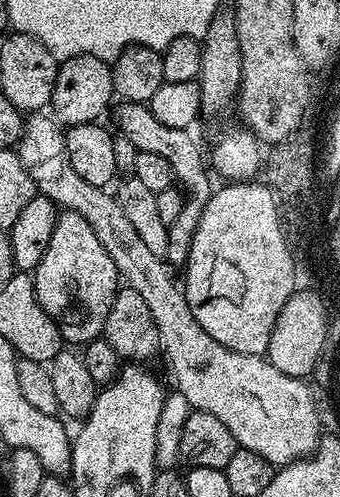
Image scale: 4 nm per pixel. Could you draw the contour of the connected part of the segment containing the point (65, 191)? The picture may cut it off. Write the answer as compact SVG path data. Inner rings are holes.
M50 114L27 115L25 117L25 128L22 139L18 141L16 151L19 158L22 159L22 165L30 171L30 177L32 178L35 189L37 189L41 195L47 196L53 204L58 205L59 209L67 212L76 212L80 214L82 218L88 218L88 224L96 230L96 236L100 238L100 242L104 242L104 250L108 250L108 256L112 258L112 262L116 262L116 270L118 271L119 277L124 281L125 287L136 290L136 294L140 294L140 298L144 298L144 302L148 302L148 310L152 310L152 322L156 322L158 333L160 334L161 351L163 353L166 351L166 356L170 359L170 372L174 375L175 382L178 383L175 384L176 391L184 394L184 398L188 398L191 409L199 412L207 412L208 414L213 414L215 418L220 418L220 422L224 422L224 426L228 426L228 430L232 430L232 438L236 438L238 447L252 450L252 454L260 454L260 458L264 458L269 464L281 466L291 464L294 460L301 461L308 456L313 456L318 449L318 442L323 435L323 431L319 424L317 408L314 405L316 396L315 393L310 393L310 388L306 385L307 381L296 376L280 374L280 370L276 370L276 366L272 366L265 355L253 356L252 354L240 354L236 350L228 350L228 346L220 346L220 342L216 342L216 338L212 338L212 334L208 334L208 330L204 330L204 326L200 326L200 322L196 322L196 314L192 314L192 310L188 306L185 291L180 287L179 281L178 284L174 281L174 276L170 273L173 271L168 267L163 257L152 254L152 250L148 250L148 246L140 238L140 233L132 227L132 222L128 222L127 216L124 215L124 210L118 205L117 195L110 193L109 196L109 191L107 191L106 188L92 186L88 182L84 182L84 178L80 178L80 174L76 174L76 169L72 167L72 161L68 158L68 146L66 145L66 134L63 125Z

